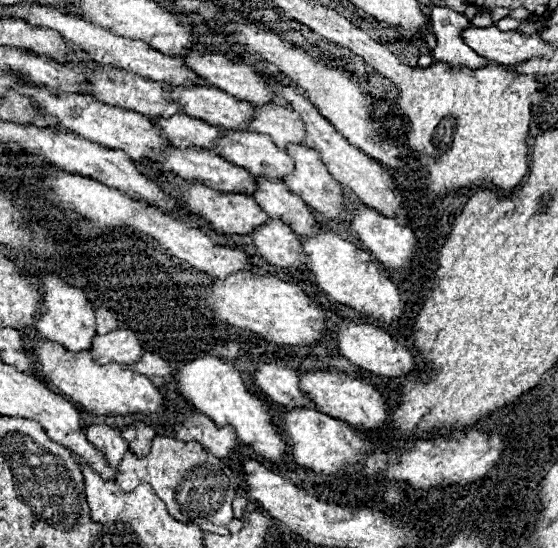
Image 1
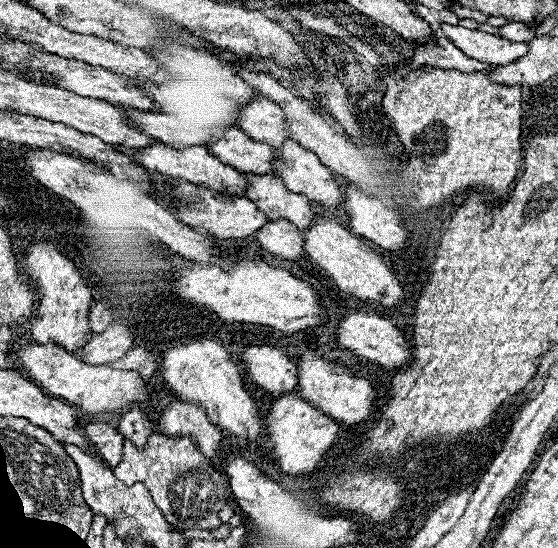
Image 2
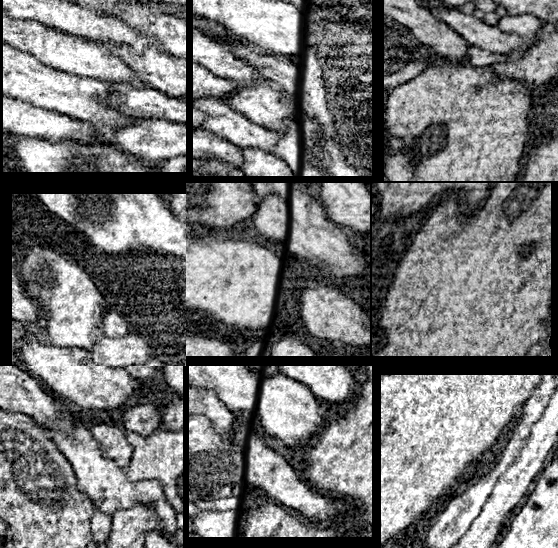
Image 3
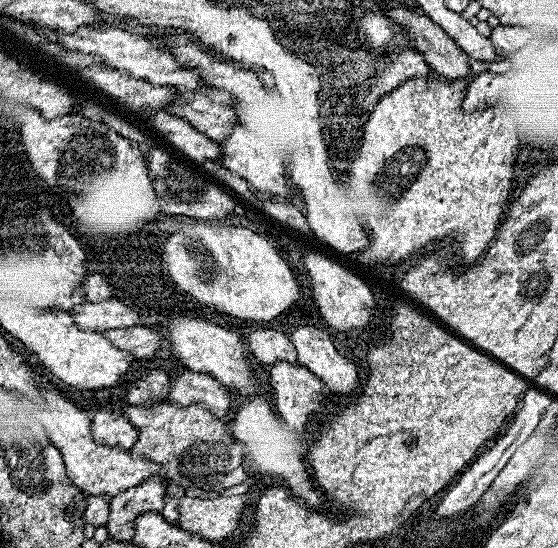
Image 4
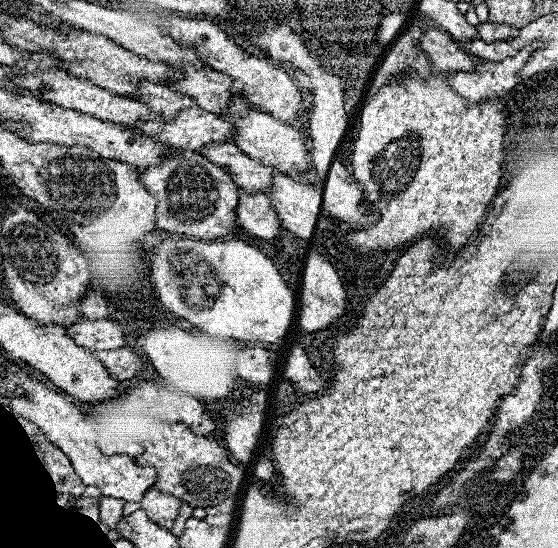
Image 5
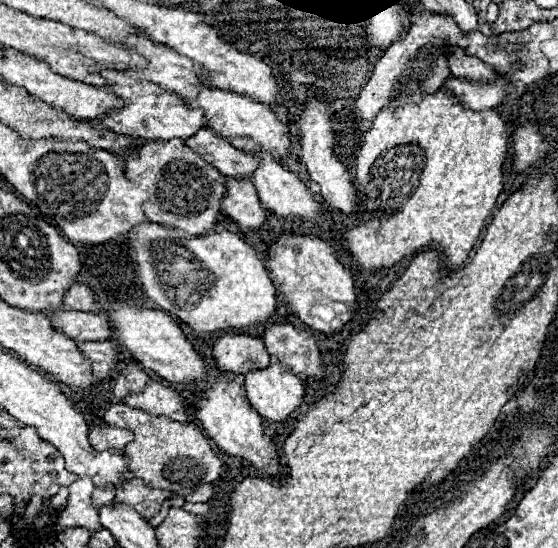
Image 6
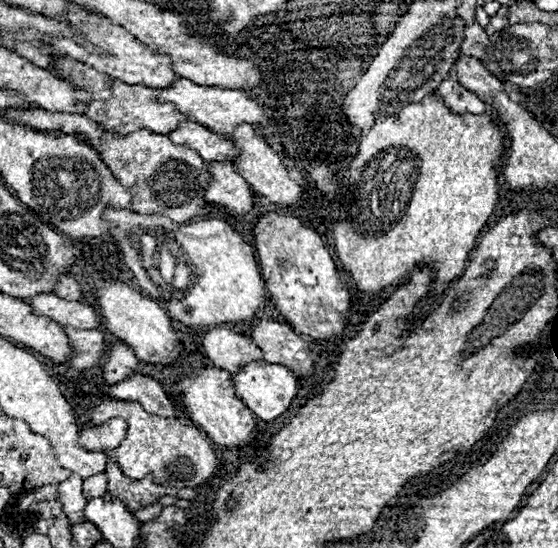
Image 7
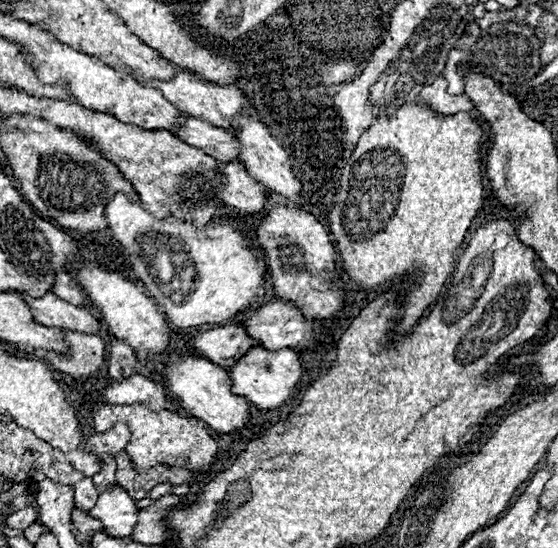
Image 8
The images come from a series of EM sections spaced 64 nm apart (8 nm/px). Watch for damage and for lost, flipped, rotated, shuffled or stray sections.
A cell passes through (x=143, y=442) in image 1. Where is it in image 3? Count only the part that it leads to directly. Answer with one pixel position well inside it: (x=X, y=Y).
(x=141, y=418)

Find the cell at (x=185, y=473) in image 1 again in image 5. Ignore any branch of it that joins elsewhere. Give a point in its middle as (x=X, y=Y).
(x=196, y=469)

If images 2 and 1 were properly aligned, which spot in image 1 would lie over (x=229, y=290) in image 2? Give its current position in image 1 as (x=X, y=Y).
(x=225, y=296)

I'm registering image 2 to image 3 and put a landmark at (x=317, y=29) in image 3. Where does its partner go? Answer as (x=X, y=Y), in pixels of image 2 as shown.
(x=318, y=36)

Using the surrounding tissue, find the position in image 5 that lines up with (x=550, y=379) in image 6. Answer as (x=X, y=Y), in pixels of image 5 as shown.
(x=541, y=375)

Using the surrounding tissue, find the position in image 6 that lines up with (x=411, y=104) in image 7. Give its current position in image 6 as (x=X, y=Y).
(x=411, y=106)

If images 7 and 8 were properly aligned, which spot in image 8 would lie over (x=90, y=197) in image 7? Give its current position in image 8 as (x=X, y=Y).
(x=98, y=197)

